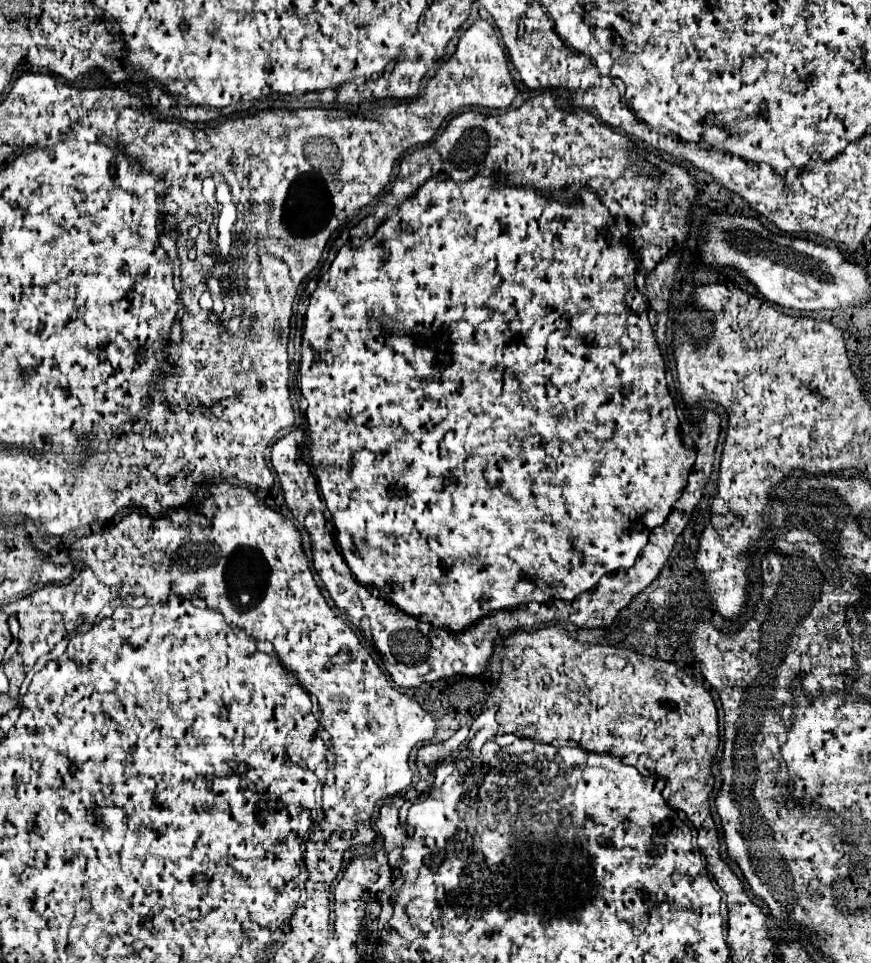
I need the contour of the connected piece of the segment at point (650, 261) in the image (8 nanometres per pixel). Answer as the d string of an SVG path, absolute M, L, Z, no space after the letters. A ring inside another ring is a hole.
M550 91L540 93L540 95L532 97L532 99L528 99L522 107L512 109L512 111L506 111L506 113L500 113L500 115L486 115L486 113L478 113L478 111L460 113L460 115L456 115L456 117L446 125L442 137L440 137L436 143L438 143L438 145L440 145L440 143L444 145L444 155L446 155L446 159L452 163L452 167L472 167L476 173L478 173L478 171L480 171L480 173L474 175L474 177L470 177L470 179L464 181L464 183L462 183L462 181L450 179L446 173L440 173L440 175L434 175L434 177L432 177L432 173L434 173L434 171L432 171L432 157L438 157L438 159L440 159L440 153L438 153L438 147L436 147L436 145L422 147L422 149L418 149L418 151L414 151L414 153L410 153L410 155L406 155L406 157L402 159L400 171L398 171L398 175L396 175L396 179L394 179L394 183L392 183L392 189L390 189L390 193L388 193L388 197L386 197L388 201L386 201L384 205L376 207L376 219L384 219L388 211L392 211L396 205L400 205L400 201L404 201L404 199L406 199L408 195L412 195L412 193L414 193L414 195L408 197L408 199L406 199L390 217L386 217L386 219L376 227L376 233L374 233L370 239L366 239L366 241L360 243L360 245L352 245L352 241L348 241L348 243L338 251L338 255L336 255L336 259L332 261L332 265L328 267L328 271L322 273L322 277L320 277L320 281L318 281L318 289L312 293L312 297L310 297L310 307L308 307L308 311L306 311L304 333L302 333L302 359L300 359L300 391L302 391L302 395L304 395L306 401L308 401L308 409L306 409L308 429L306 429L302 459L312 467L312 475L316 477L318 491L320 491L320 495L322 495L322 499L324 499L324 501L322 501L320 495L318 495L318 507L314 505L312 511L310 511L310 515L306 515L306 517L304 517L304 523L302 523L302 527L304 527L306 531L310 531L310 539L312 539L312 561L314 561L314 567L316 567L316 571L318 571L318 575L320 575L324 587L328 589L328 593L330 593L334 605L336 605L340 611L344 611L344 615L348 617L348 621L354 623L354 625L360 629L360 633L364 635L364 639L380 653L380 659L382 659L386 671L390 673L392 681L394 681L398 687L406 687L406 689L420 687L422 683L432 683L432 681L446 679L446 677L454 677L454 675L480 675L480 673L486 669L488 661L490 661L490 653L488 653L486 641L484 641L484 643L478 643L478 645L466 647L466 645L462 645L460 641L454 639L454 633L448 633L448 631L462 631L462 629L470 627L472 623L476 623L478 619L482 619L482 617L486 617L486 615L492 615L492 613L496 613L496 611L512 609L512 607L526 605L526 603L532 603L532 601L536 601L536 603L548 603L548 601L554 601L554 599L560 599L560 601L574 601L574 603L570 603L570 613L568 613L566 621L568 621L568 623L574 623L578 629L596 629L596 627L610 625L610 623L614 621L614 617L620 613L620 609L624 609L624 607L632 601L634 595L638 595L642 589L646 589L646 587L658 577L660 569L662 569L664 563L668 561L670 549L672 549L672 545L674 545L674 541L676 541L676 535L682 531L682 521L680 521L680 519L672 519L672 521L670 521L668 515L672 515L672 513L682 513L682 511L690 511L690 513L692 513L694 507L698 505L698 501L700 501L700 497L702 497L702 489L704 489L704 485L706 485L706 481L708 481L708 477L710 477L710 473L712 473L714 449L716 449L716 441L718 441L718 435L720 435L720 417L718 417L716 413L712 413L712 411L706 411L706 413L700 417L700 425L698 425L698 427L700 427L700 437L698 437L698 441L696 441L696 445L698 445L698 455L696 455L696 447L684 443L684 439L682 439L682 435L680 435L680 431L678 431L680 421L678 421L676 411L674 411L674 401L672 401L672 397L670 397L670 391L668 391L668 385L666 385L666 377L664 377L662 353L660 353L660 347L658 347L658 343L656 343L654 329L652 329L652 325L650 325L650 321L648 321L648 303L651 308L651 306L655 304L654 300L657 297L661 296L663 298L662 292L664 292L664 289L670 291L670 289L672 289L672 283L674 283L674 279L676 279L676 271L678 271L678 265L680 265L680 261L682 261L682 249L686 247L688 227L690 227L690 223L692 223L692 219L690 219L692 207L696 205L696 195L698 195L698 189L700 189L698 183L696 183L696 179L694 179L684 167L680 167L680 165L676 165L676 163L670 163L670 161L666 161L666 159L662 159L662 157L658 157L658 155L652 155L650 151L644 153L630 137L612 131L612 128L608 125L602 125L594 115L590 115L590 113L586 113L586 111L576 111L576 113L566 113L566 111L562 111L562 109L558 107L558 103L556 103L556 95L550 93ZM494 143L502 143L502 165L500 165L500 169L504 171L504 177L508 177L512 183L516 183L516 185L520 185L520 187L512 185L508 179L498 179L498 177L492 177L492 175L482 175L482 171L486 171L484 161L486 161L486 157L488 157L488 153L490 153L490 149L492 149ZM584 185L592 191L580 189L580 187L584 187ZM572 189L580 189L580 191L574 193L572 201L556 201L556 199L554 199L554 197L568 197L568 195L572 195ZM630 225L634 227L635 237L632 235ZM640 237L642 238L640 241L642 241L643 244L637 244L637 250L635 250L635 239L638 241ZM324 505L326 505L326 511L330 513L330 521L332 521L332 525L334 525L334 537L332 537L332 525L330 525L330 521L326 519L326 513L324 513ZM334 539L336 539L336 543L340 545L340 553L344 555L344 559L348 561L348 565L336 565L336 567L334 567L334 575L332 575L332 547L334 547ZM362 585L368 587L368 589L376 589L382 597L386 597L388 603L386 603L378 593L368 593ZM416 617L418 617L420 621L424 621L424 623L430 623L430 625L442 627L442 629L430 629L432 633L424 633L424 625L422 625Z

